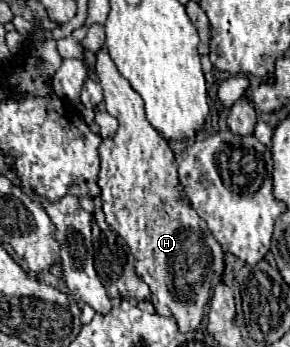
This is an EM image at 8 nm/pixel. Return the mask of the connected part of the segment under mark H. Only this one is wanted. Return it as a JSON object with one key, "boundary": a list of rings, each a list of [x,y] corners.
{"boundary":[[[100,49],[96,55],[96,73],[100,79],[100,85],[104,89],[104,101],[106,111],[118,119],[120,127],[118,133],[102,141],[100,145],[100,197],[104,203],[104,215],[106,223],[112,231],[116,231],[126,245],[130,247],[130,253],[134,257],[136,275],[150,287],[152,291],[152,303],[156,307],[156,313],[162,317],[170,317],[176,321],[180,331],[208,331],[208,307],[212,299],[212,291],[216,283],[222,281],[224,271],[224,251],[220,243],[214,239],[214,235],[208,231],[208,225],[204,219],[198,217],[198,213],[192,209],[184,195],[184,187],[180,187],[178,181],[178,165],[176,157],[170,149],[170,145],[158,135],[158,131],[148,123],[144,113],[144,101],[140,95],[130,87],[130,83],[116,71],[116,65],[112,63],[108,49]]]}

